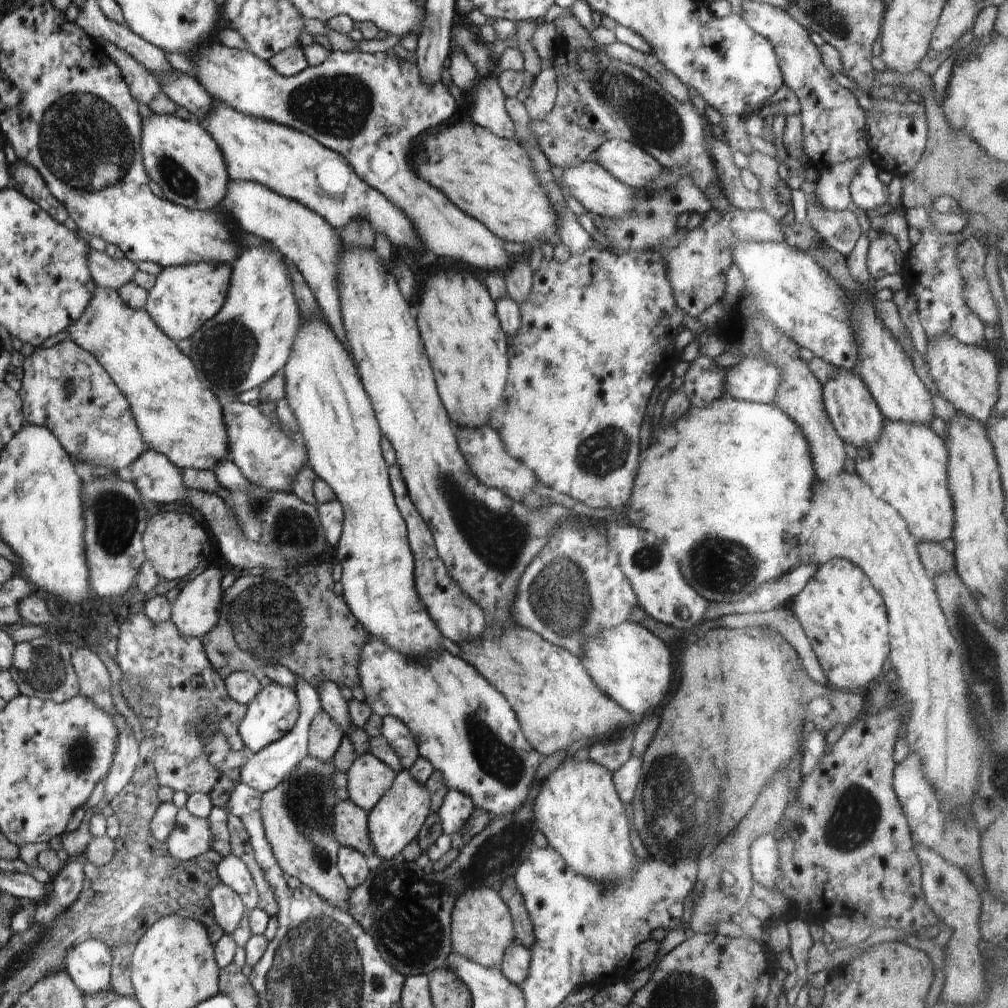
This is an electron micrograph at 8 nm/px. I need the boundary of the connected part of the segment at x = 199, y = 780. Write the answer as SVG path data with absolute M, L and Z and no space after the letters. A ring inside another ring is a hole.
M144 612L123 618L118 632L115 661L122 670L123 678L138 677L142 690L155 696L159 719L149 735L155 742L154 768L159 787L168 787L174 792L183 790L189 795L195 792L207 794L214 807L222 807L227 812L231 854L237 856L252 875L259 896L257 907L274 916L278 912L278 905L273 890L256 862L247 830L240 818L234 818L227 810L230 793L240 780L233 781L219 773L216 767L209 764L205 752L203 735L209 730L221 730L234 750L245 746L239 735L239 726L247 705L230 698L225 679L210 664L201 639L183 635L171 618L154 623ZM207 718L216 719L217 722L208 724Z

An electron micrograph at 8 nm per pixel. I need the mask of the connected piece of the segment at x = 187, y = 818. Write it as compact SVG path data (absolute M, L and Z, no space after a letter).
M186 807L177 810L177 821L167 836L167 849L176 860L187 861L211 849L213 834L205 818L195 817Z

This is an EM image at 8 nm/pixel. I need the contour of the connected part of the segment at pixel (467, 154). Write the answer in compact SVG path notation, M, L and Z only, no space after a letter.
M453 121L449 128L444 130L438 130L438 132L430 133L426 140L422 142L423 151L418 151L415 154L414 162L416 164L416 173L420 175L422 180L425 180L428 184L431 184L434 188L437 188L442 194L446 192L448 199L452 200L454 204L468 216L478 219L494 236L497 236L500 240L512 242L518 242L526 247L530 247L541 243L545 239L545 232L547 228L553 226L557 230L557 213L553 210L553 206L550 204L549 198L546 198L545 191L539 184L539 180L533 171L533 164L530 160L529 154L516 142L514 139L505 139L504 137L497 137L492 134L486 127L481 127L476 123Z

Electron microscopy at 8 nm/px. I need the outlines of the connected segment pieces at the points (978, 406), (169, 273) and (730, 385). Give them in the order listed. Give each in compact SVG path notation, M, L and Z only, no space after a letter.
M950 335L928 339L926 348L925 361L930 368L928 372L938 392L958 413L974 417L986 426L997 399L999 366L994 356L979 345L962 344Z
M200 261L177 267L163 267L154 286L147 293L146 312L175 343L191 338L202 324L214 318L222 308L231 278L232 266L228 263Z
M755 356L741 357L738 364L726 371L725 395L753 403L772 403L782 380L776 365Z

